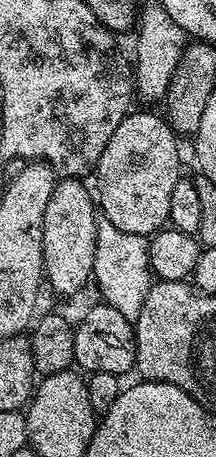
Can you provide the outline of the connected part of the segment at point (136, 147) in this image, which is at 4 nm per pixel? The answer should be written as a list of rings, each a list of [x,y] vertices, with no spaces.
[[[133,110],[114,129],[94,168],[95,194],[103,218],[125,233],[151,237],[168,223],[170,197],[182,177],[178,136],[163,114]]]

